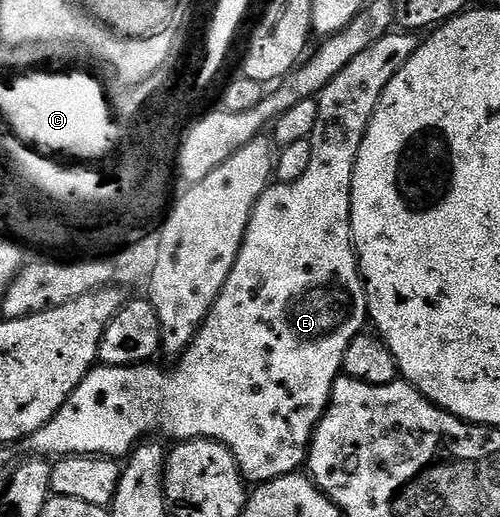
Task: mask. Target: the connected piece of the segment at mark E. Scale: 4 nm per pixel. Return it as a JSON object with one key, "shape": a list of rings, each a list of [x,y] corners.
{"shape":[[[389,32],[380,37],[377,42],[370,44],[366,52],[354,56],[330,84],[318,95],[318,125],[314,128],[312,137],[312,159],[310,168],[306,168],[306,176],[302,180],[294,180],[287,184],[272,184],[265,190],[264,194],[256,202],[252,209],[252,219],[242,240],[242,248],[238,252],[238,260],[234,260],[234,268],[213,304],[212,311],[206,316],[201,324],[200,331],[196,338],[179,355],[177,364],[173,370],[163,370],[157,364],[141,364],[139,366],[106,366],[97,364],[92,367],[91,372],[74,388],[74,392],[58,408],[58,412],[38,432],[34,432],[26,439],[26,446],[33,450],[33,455],[44,460],[56,460],[61,456],[99,456],[102,458],[114,458],[124,460],[131,455],[132,451],[145,441],[149,436],[156,436],[156,433],[165,434],[176,442],[189,442],[195,438],[209,438],[215,442],[221,442],[224,446],[230,447],[234,460],[238,460],[238,468],[244,473],[245,483],[259,484],[278,480],[287,474],[295,474],[308,461],[308,447],[312,444],[312,437],[316,435],[316,427],[324,418],[324,411],[328,409],[328,403],[332,400],[332,386],[337,378],[341,377],[344,368],[344,357],[346,350],[359,334],[365,333],[369,325],[368,316],[368,293],[364,291],[364,280],[360,276],[360,259],[356,256],[356,245],[352,242],[352,177],[354,176],[354,164],[360,151],[362,140],[368,131],[370,120],[378,108],[378,100],[390,84],[390,80],[414,56],[418,38],[412,32]]]}

